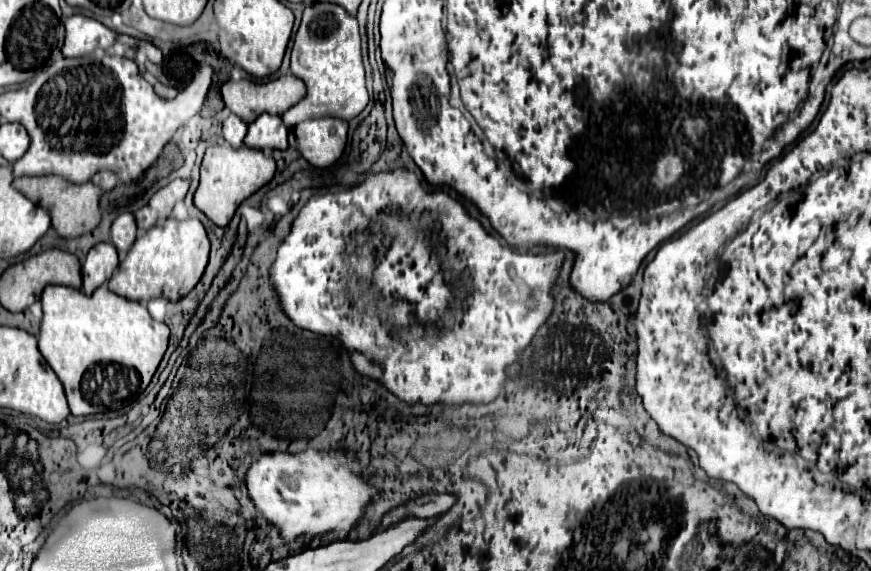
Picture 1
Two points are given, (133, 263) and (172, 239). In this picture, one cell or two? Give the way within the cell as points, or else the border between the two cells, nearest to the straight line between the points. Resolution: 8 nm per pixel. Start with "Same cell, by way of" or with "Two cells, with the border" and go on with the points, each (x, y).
Same cell, by way of (141, 249)

